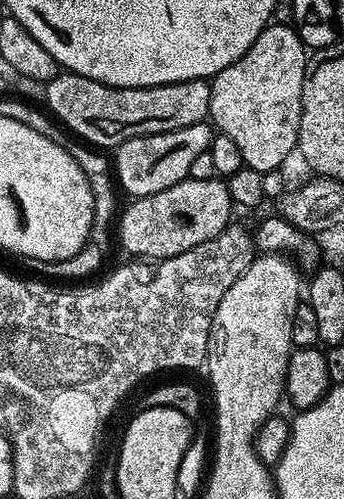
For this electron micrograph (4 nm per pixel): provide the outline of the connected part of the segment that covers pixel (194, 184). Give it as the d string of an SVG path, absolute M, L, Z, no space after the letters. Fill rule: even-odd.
M221 178L184 180L167 190L159 190L159 194L138 196L128 203L120 213L115 236L133 255L130 257L144 258L149 262L160 262L175 254L183 254L215 238L224 228L230 227L232 220L229 219L235 213L231 194Z

